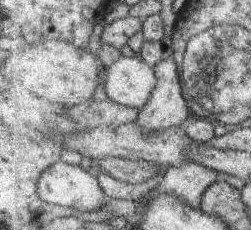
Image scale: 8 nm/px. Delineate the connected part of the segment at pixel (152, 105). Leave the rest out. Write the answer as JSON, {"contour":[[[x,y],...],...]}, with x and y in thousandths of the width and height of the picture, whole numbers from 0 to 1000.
{"contour":[[[653,257],[618,300],[629,326],[625,378],[542,526],[574,552],[582,583],[713,548],[753,509],[705,261]]]}

